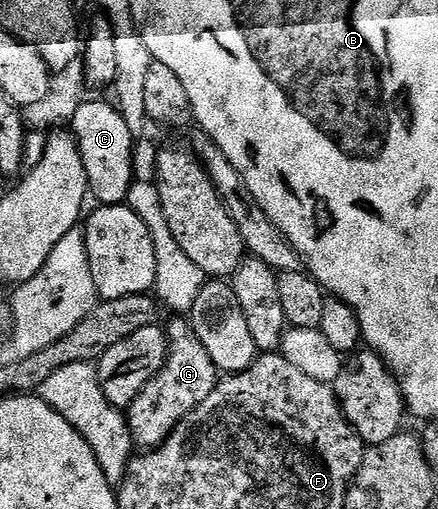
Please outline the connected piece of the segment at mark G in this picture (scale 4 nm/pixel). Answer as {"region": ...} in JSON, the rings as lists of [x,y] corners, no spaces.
{"region":[[[172,317],[166,323],[168,333],[168,357],[164,368],[153,377],[142,393],[126,409],[128,427],[132,430],[132,442],[137,448],[161,447],[189,413],[198,409],[216,387],[218,370],[211,360],[206,346],[198,339],[191,322],[184,317]]]}

